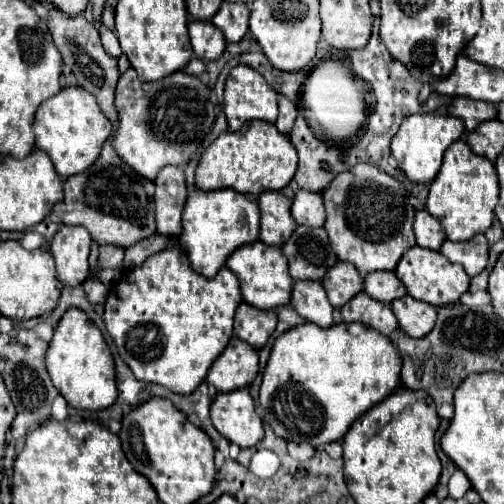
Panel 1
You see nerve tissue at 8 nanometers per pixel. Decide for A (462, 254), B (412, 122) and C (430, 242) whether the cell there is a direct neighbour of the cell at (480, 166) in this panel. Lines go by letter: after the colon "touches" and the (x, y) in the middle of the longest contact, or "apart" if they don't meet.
A: touches (465, 240)
B: touches (442, 158)
C: touches (439, 221)

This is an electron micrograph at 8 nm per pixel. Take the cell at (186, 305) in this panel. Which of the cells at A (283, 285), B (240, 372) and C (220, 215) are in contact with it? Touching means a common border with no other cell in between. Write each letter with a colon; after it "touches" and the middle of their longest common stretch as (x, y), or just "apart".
A: touches (237, 279)
B: touches (217, 357)
C: touches (191, 264)

